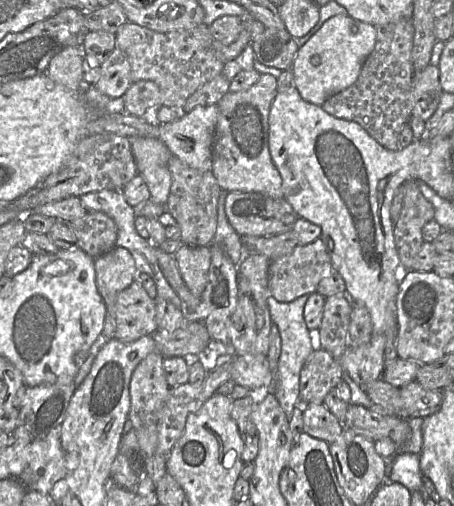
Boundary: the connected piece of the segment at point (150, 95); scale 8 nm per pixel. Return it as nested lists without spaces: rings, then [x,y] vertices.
[[[138,81],[131,84],[124,94],[125,113],[141,117],[150,108],[162,106],[162,93],[153,81]]]

